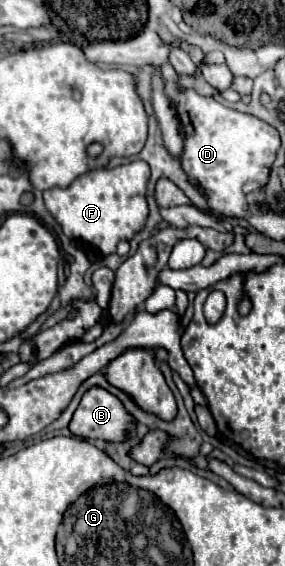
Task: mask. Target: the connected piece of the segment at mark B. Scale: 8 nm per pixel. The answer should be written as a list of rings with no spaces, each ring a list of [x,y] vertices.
[[[94,387],[82,397],[82,403],[68,427],[74,435],[84,439],[120,441],[128,431],[132,431],[132,427],[136,427],[136,423],[114,395]]]

